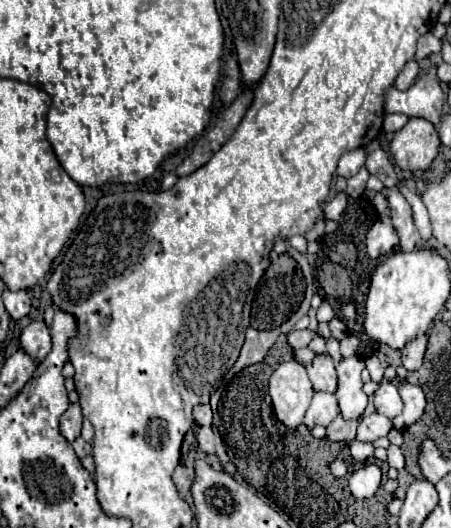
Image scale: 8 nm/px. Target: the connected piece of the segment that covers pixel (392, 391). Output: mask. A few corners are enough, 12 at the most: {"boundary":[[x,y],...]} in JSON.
{"boundary":[[382,384],[374,394],[376,412],[386,418],[402,412],[394,384]]}

